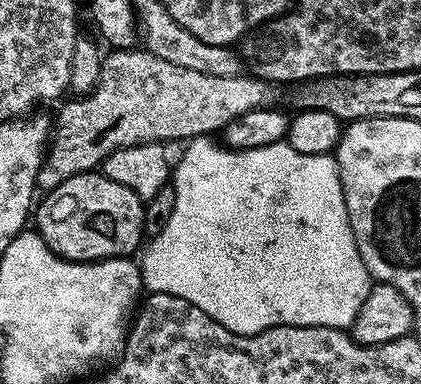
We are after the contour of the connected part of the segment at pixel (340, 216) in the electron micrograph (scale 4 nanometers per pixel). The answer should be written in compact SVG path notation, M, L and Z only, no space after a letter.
M199 136L187 143L182 157L177 157L172 168L172 188L174 184L174 209L166 220L166 225L158 232L158 237L145 249L146 257L140 260L143 285L150 292L176 294L176 298L184 298L192 302L192 306L200 306L204 314L216 318L220 326L232 330L241 336L254 336L269 328L281 324L292 326L328 326L329 328L349 329L353 325L356 314L360 310L372 287L372 277L366 271L360 258L358 243L354 240L354 231L348 218L348 210L342 193L342 183L338 177L338 164L333 155L317 156L316 154L300 154L300 150L292 150L288 143L260 146L252 150L227 148L221 143L213 144L210 136Z

